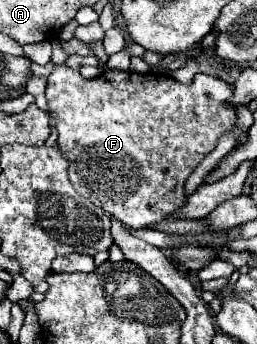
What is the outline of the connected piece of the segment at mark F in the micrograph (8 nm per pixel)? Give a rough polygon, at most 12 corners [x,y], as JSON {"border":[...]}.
{"border":[[65,65],[45,89],[79,195],[145,227],[237,123],[197,73]]}

